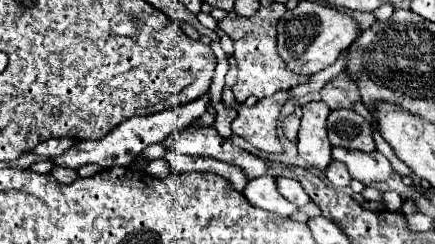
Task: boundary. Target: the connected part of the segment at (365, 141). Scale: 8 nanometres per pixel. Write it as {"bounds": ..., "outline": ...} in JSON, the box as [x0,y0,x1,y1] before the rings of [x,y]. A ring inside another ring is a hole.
{"bounds":[328,110,374,152],"outline":[[[334,110],[328,116],[328,136],[332,144],[362,152],[374,150],[372,124],[352,110]]]}

